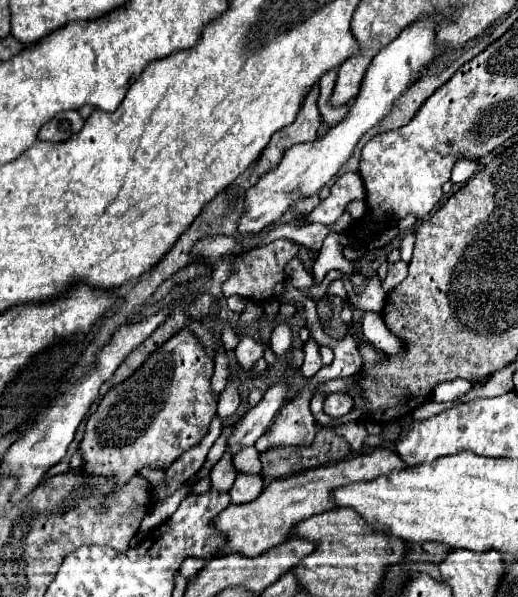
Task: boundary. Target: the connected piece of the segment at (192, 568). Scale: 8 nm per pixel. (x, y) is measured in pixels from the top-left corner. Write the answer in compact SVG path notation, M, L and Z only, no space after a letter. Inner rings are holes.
M188 559L188 561L184 561L180 573L186 577L186 581L190 581L190 579L194 579L198 575L198 571L202 569L202 565L204 565L202 559Z

